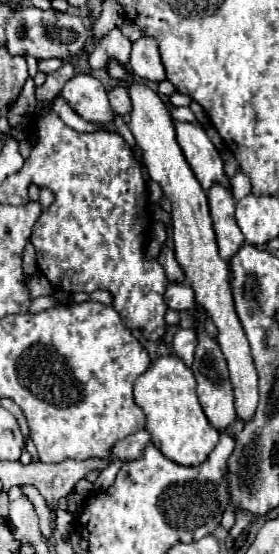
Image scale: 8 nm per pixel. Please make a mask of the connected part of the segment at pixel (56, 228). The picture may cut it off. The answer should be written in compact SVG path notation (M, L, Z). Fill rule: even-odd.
M48 111L32 119L28 131L34 135L32 153L24 159L24 165L18 169L18 205L26 203L28 185L48 187L54 193L54 205L48 207L46 215L40 215L40 221L34 225L32 243L36 247L36 259L40 271L48 277L54 289L64 289L70 293L92 293L104 289L112 295L114 309L120 313L122 323L128 329L138 329L148 341L158 341L164 331L164 313L168 311L164 303L166 275L162 265L144 257L144 231L148 229L148 191L142 179L140 165L130 149L130 145L116 131L94 131L78 133L54 113Z

